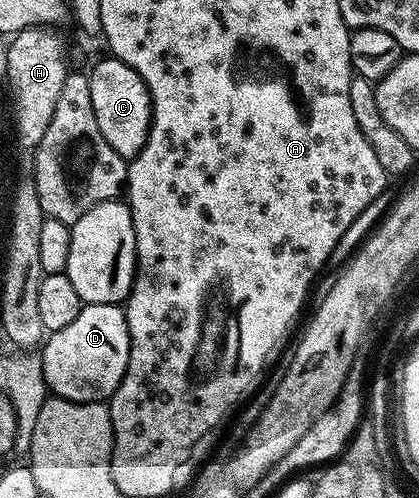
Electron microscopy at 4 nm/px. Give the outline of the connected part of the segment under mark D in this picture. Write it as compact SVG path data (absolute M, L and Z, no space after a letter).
M116 303L84 304L79 317L67 329L52 332L44 340L39 356L42 377L56 398L75 403L105 403L113 398L123 373L127 373L129 330L124 310Z

